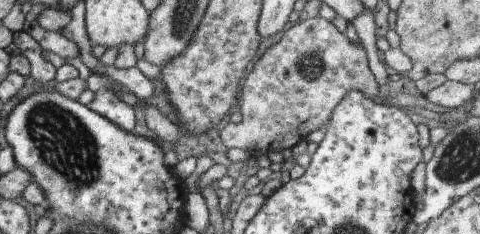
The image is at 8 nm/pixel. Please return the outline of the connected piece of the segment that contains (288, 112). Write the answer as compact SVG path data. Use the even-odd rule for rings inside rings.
M319 16L299 20L285 30L279 41L265 49L244 78L238 87L237 104L234 108L239 111L241 120L234 124L222 123L218 128L218 136L225 150L239 148L248 151L250 155L301 147L309 133L325 127L331 111L349 91L359 91L372 101L379 97L379 87L371 73L362 44L350 42L329 20Z

